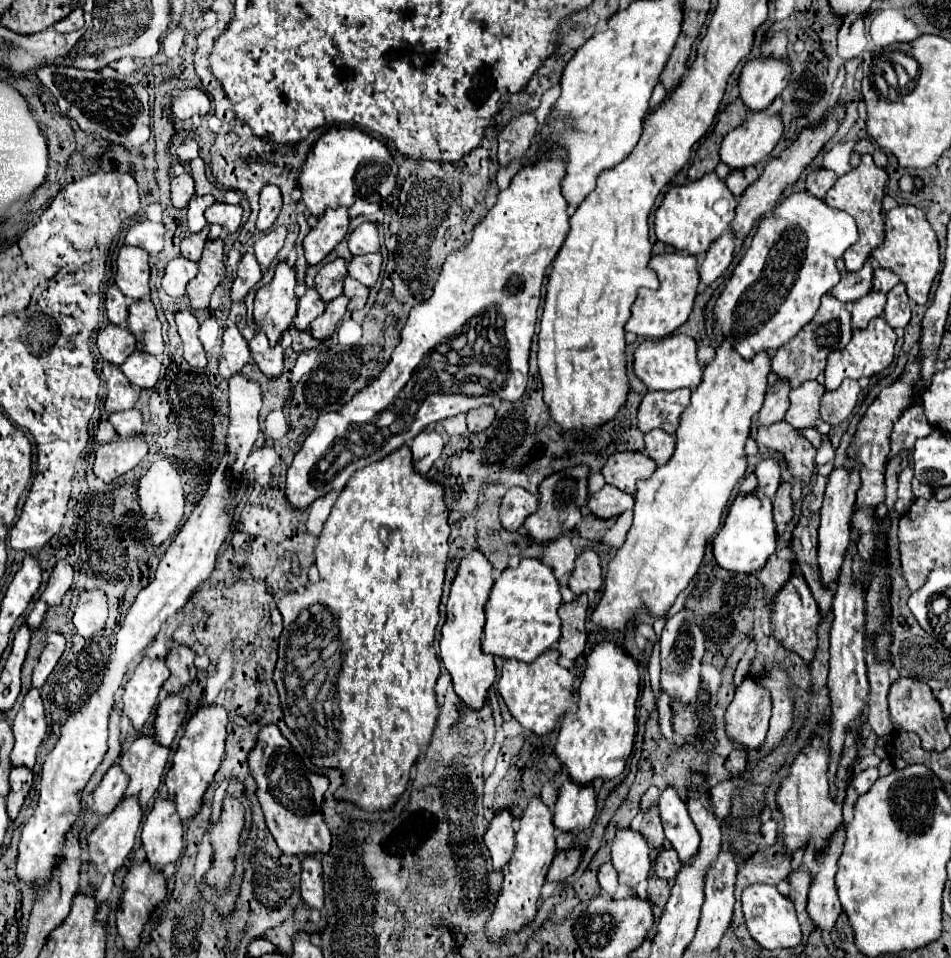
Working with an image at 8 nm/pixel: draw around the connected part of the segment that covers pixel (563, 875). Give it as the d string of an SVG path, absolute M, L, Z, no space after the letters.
M570 846L568 850L558 852L550 870L548 870L546 880L556 880L556 882L568 880L576 872L576 868L580 864L580 858L582 858L582 848L578 848L578 846Z

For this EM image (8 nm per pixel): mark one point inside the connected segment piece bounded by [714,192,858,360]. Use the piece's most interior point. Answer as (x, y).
(776, 288)

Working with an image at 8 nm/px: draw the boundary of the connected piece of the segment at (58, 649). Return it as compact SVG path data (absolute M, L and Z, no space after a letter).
M50 634L48 636L48 642L46 642L46 648L42 650L40 654L40 660L34 668L34 674L32 674L32 686L34 688L42 688L42 684L46 682L46 678L50 676L50 672L54 670L56 662L60 660L62 652L66 648L66 640L62 634Z

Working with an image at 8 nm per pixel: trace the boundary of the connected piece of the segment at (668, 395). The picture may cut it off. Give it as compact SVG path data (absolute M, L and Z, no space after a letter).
M680 388L672 392L648 392L638 408L638 428L650 432L662 428L668 434L674 434L682 412L690 404L690 388Z

